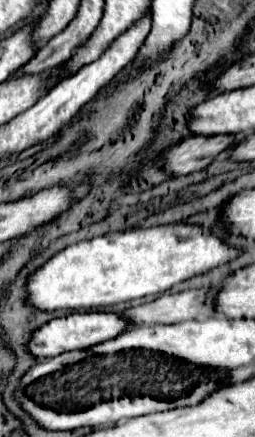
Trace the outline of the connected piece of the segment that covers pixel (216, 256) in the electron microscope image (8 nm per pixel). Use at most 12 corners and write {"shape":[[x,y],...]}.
{"shape":[[165,224],[71,244],[27,278],[41,312],[161,294],[237,252]]}

